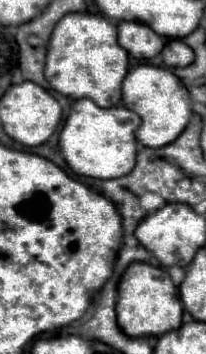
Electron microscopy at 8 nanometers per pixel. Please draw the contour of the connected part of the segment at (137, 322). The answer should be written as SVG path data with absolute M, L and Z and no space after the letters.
M132 263L118 285L118 301L116 301L116 319L118 327L126 331L126 335L134 337L150 337L150 335L164 335L166 331L178 329L182 325L182 305L180 305L178 287L172 283L170 275L154 267L150 263Z

